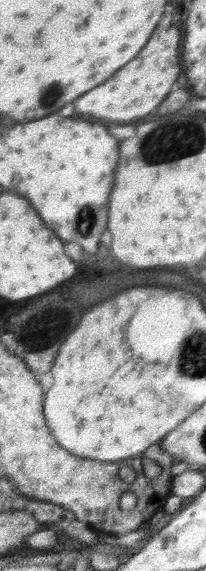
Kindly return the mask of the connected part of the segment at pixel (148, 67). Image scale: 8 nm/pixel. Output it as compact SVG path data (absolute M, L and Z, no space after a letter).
M176 27L156 31L156 35L152 35L152 43L148 43L148 47L140 51L140 59L128 63L128 67L124 67L120 75L114 75L112 79L108 79L108 83L102 83L100 87L96 87L96 91L84 95L84 99L76 99L74 103L76 113L82 115L86 113L118 123L136 121L148 115L164 101L164 97L172 91L176 77L180 75L178 49L180 49L180 31Z

